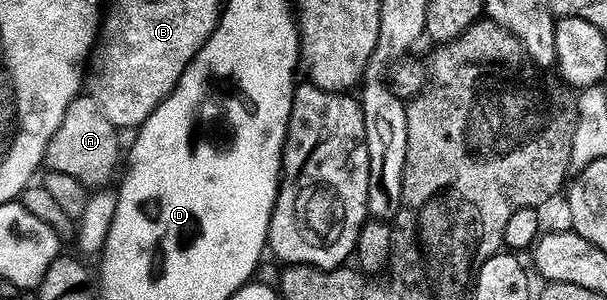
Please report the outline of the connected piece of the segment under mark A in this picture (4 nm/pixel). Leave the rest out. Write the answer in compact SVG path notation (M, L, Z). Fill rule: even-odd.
M78 95L67 107L55 135L51 135L47 143L44 168L63 171L63 175L71 175L86 187L108 186L117 165L117 136L117 126L99 111L99 103L88 95Z

